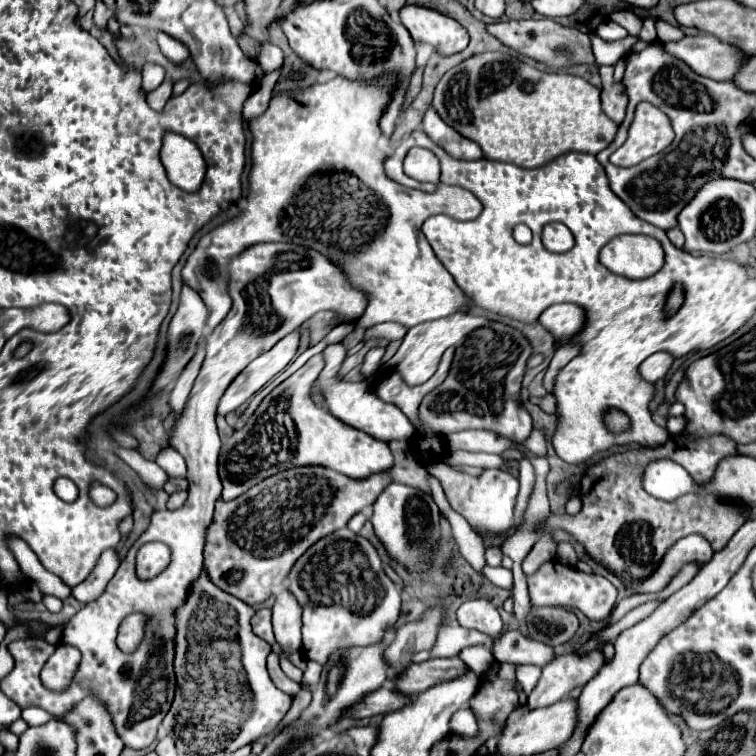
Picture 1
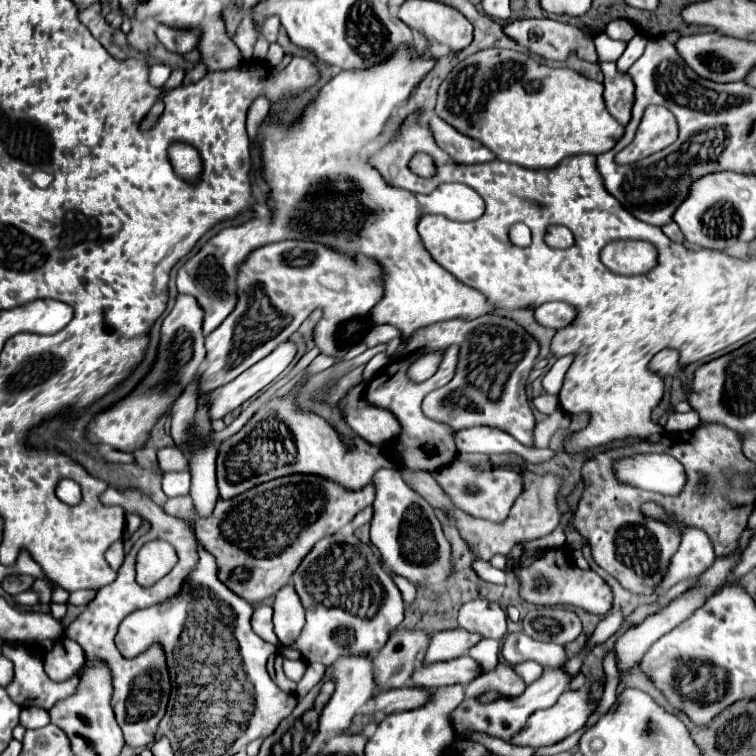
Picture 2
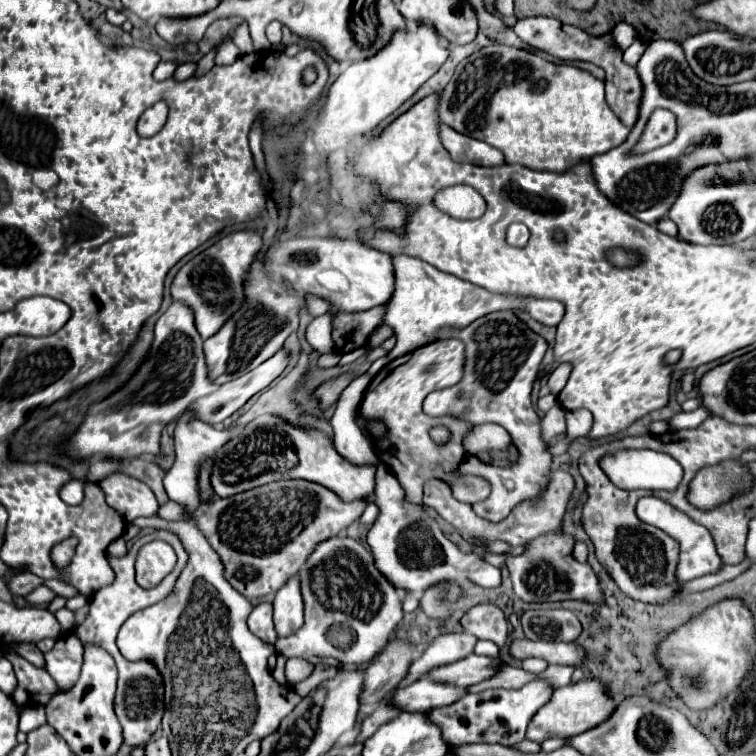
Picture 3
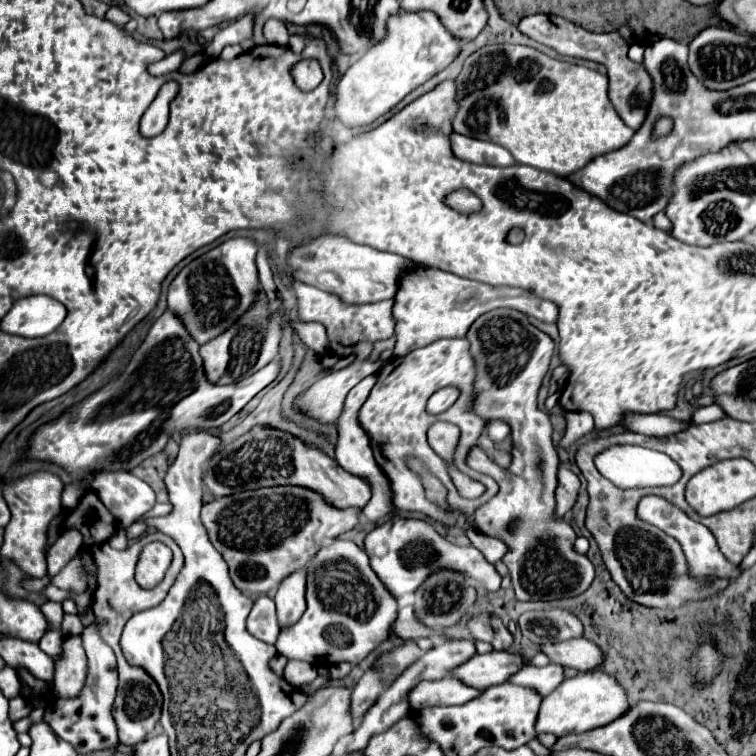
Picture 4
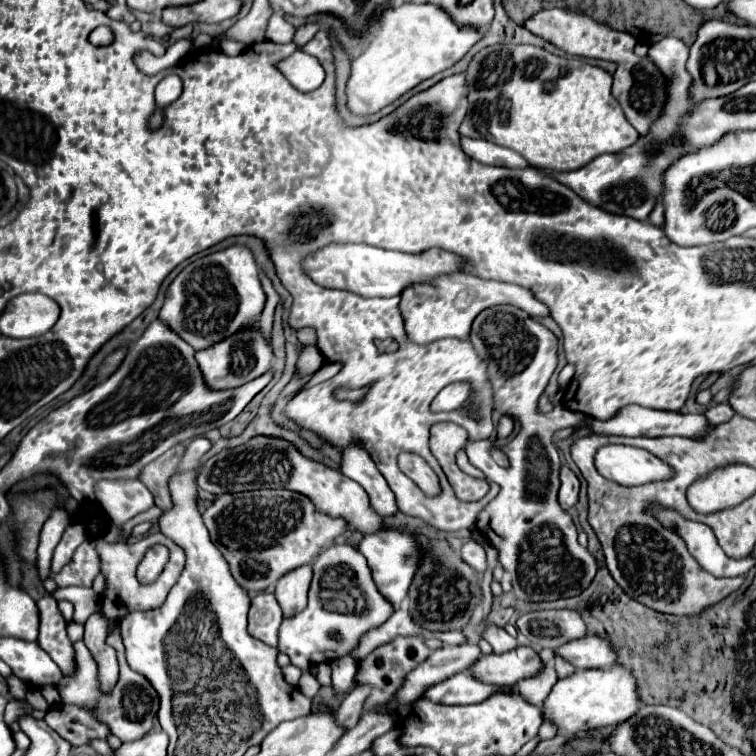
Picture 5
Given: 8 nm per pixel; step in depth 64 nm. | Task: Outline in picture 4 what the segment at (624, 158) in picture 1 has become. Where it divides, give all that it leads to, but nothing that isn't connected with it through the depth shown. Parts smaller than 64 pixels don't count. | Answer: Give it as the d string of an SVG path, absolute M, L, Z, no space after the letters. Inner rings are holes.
M660 116L660 120L654 122L652 134L654 134L654 138L660 138L660 136L666 136L670 130L672 130L672 122L668 120L668 116Z

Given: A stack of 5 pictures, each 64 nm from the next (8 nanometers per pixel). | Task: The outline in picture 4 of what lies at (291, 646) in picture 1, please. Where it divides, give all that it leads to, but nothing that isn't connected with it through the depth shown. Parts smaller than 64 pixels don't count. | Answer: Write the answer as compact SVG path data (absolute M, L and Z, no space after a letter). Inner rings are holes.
M298 570L292 576L288 576L278 592L276 592L276 614L280 628L288 628L300 620L302 610L306 610L306 600L304 600L304 590L306 590L306 572ZM288 660L286 668L284 668L284 680L292 686L302 686L302 684L308 684L316 678L316 668L310 666L310 664L304 664L300 660Z

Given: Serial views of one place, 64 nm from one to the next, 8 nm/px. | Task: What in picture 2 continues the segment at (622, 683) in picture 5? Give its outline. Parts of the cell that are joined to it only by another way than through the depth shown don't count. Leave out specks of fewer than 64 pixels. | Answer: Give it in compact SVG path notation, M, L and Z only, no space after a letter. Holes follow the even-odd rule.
M566 690L564 696L560 696L560 700L552 708L544 708L540 712L534 712L528 718L528 724L510 740L510 744L514 744L514 746L530 746L530 748L552 746L552 744L568 738L576 730L580 730L586 724L586 720L590 718L590 714L594 710L596 710L596 706L590 704L590 700L588 700L588 696L586 696L584 690L578 690L578 692Z

